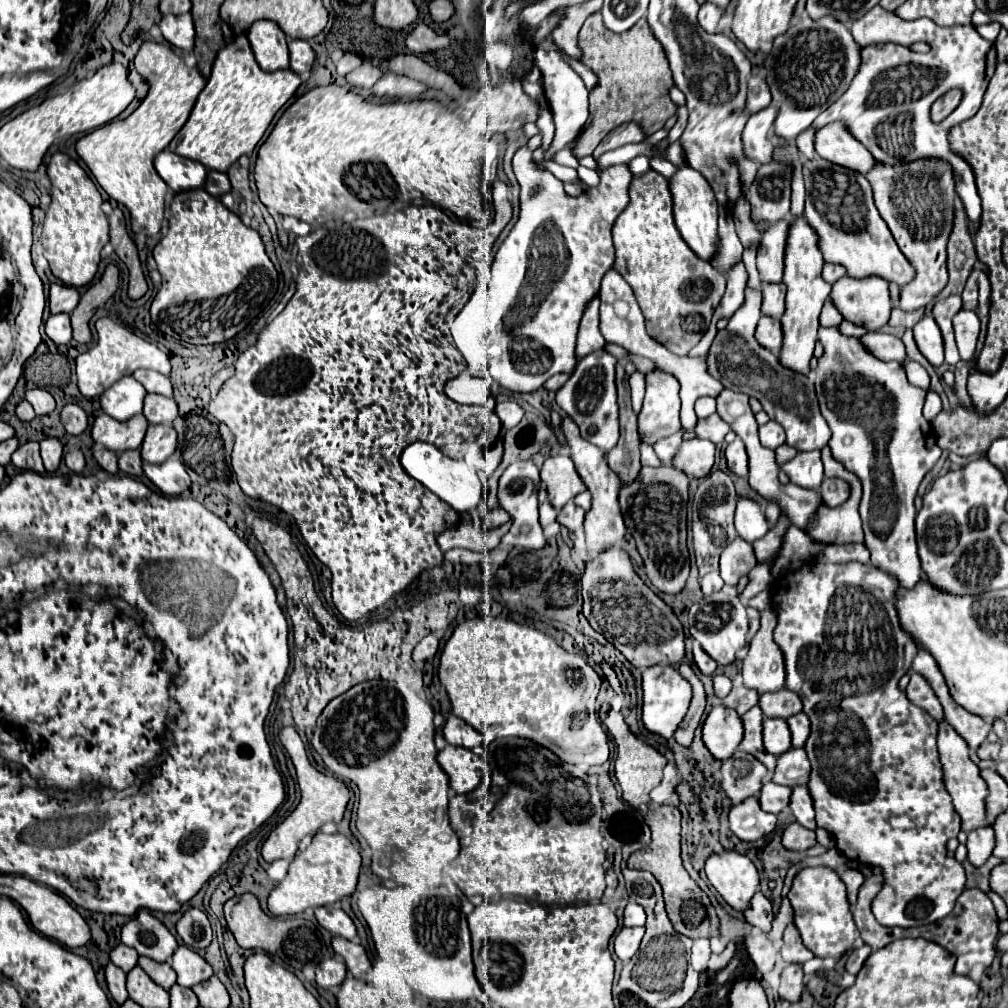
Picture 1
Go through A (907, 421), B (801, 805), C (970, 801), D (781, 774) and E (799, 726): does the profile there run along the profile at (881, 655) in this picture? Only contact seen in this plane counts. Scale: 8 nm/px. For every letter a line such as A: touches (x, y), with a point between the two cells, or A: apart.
A: touches (886, 573)
B: touches (812, 805)
C: touches (942, 779)
D: touches (810, 764)
E: touches (810, 726)

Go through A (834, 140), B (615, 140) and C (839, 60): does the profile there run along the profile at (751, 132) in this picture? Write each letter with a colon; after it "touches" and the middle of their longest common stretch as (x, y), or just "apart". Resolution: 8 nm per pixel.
A: apart
B: apart
C: touches (775, 117)

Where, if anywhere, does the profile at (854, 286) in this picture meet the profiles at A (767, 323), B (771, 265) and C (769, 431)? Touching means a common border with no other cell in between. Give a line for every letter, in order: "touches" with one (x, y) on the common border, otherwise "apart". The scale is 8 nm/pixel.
A: apart
B: apart
C: apart

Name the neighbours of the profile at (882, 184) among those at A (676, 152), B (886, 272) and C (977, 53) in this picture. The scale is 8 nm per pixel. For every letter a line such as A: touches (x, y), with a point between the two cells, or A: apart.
A: apart
B: touches (890, 231)
C: touches (927, 158)

